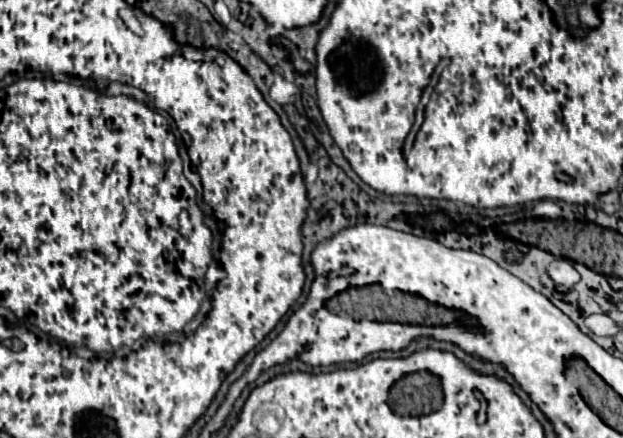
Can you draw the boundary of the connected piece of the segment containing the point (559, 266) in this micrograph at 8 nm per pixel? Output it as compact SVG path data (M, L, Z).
M555 259L549 265L549 275L555 283L565 285L565 287L573 287L581 279L581 275L577 273L577 269L573 267L573 263L569 259Z

